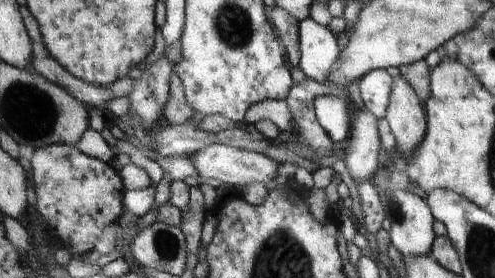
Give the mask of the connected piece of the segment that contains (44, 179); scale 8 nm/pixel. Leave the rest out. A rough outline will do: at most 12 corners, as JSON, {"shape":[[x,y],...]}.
{"shape":[[66,143],[36,149],[37,209],[79,255],[125,213],[124,177]]}

